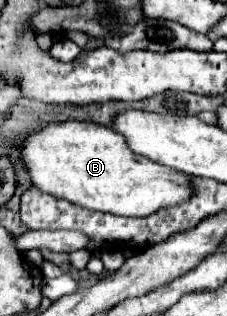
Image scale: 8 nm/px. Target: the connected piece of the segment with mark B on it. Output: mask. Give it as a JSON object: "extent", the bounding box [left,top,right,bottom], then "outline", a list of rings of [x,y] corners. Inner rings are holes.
{"extent":[23,120,193,216],"outline":[[[69,120],[63,124],[49,124],[43,130],[31,134],[23,146],[23,160],[29,168],[35,188],[53,194],[55,198],[65,198],[73,204],[79,204],[89,210],[109,212],[117,216],[151,216],[163,208],[171,208],[175,204],[183,204],[191,198],[193,188],[187,174],[151,162],[149,158],[135,154],[125,138],[117,134],[113,128],[95,124],[95,122],[77,122]]]}

